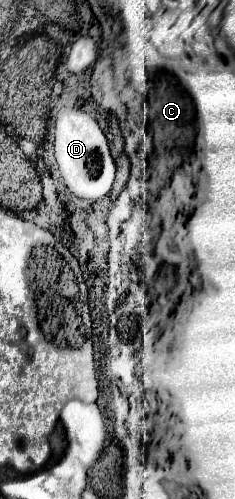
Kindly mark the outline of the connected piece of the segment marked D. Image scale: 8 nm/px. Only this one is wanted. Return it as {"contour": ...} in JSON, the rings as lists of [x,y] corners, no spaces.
{"contour":[[[62,109],[58,113],[54,155],[56,155],[56,163],[66,187],[76,197],[86,199],[86,201],[98,201],[110,193],[114,175],[116,175],[116,165],[108,151],[106,135],[102,133],[98,121],[92,115],[80,109]]]}

